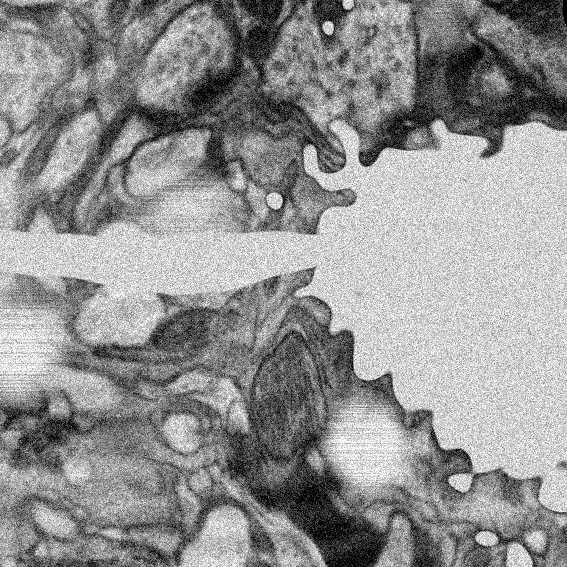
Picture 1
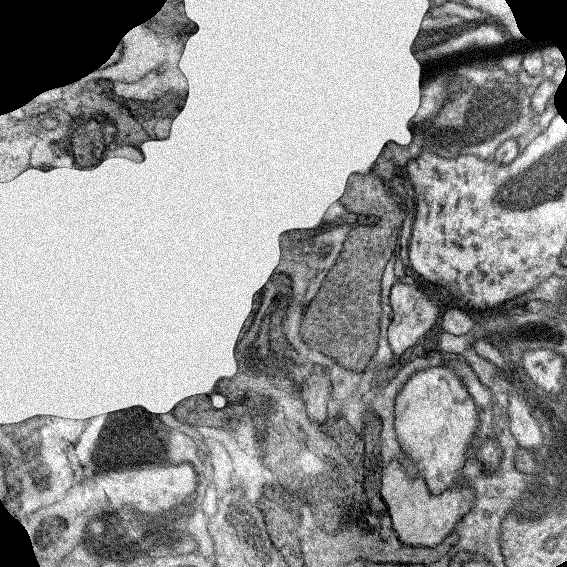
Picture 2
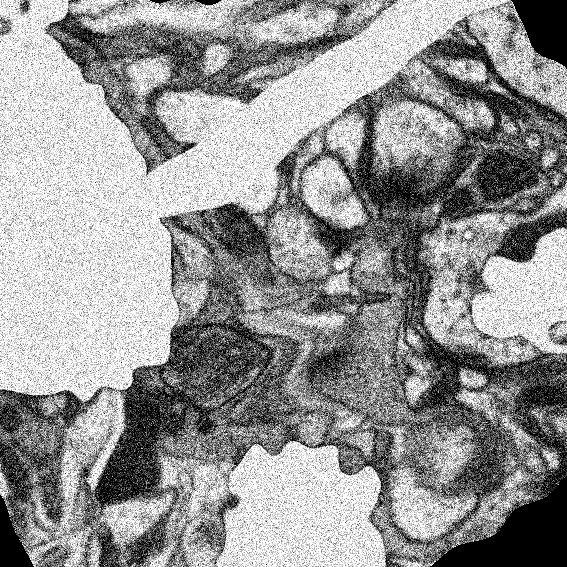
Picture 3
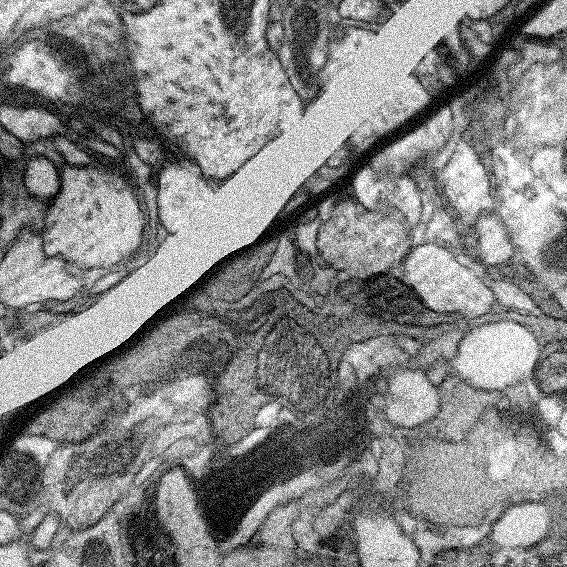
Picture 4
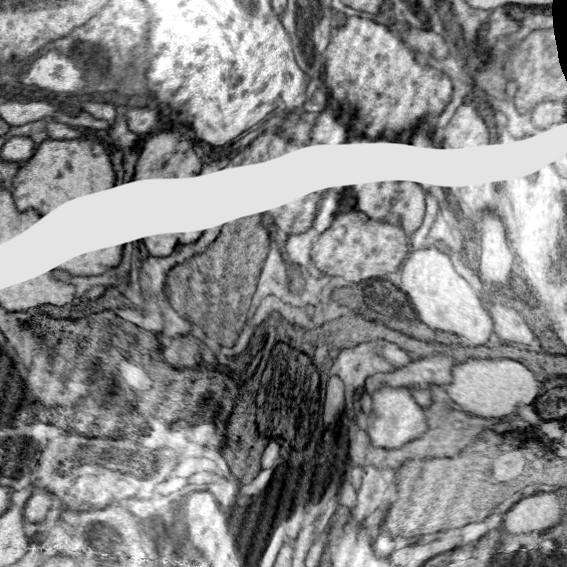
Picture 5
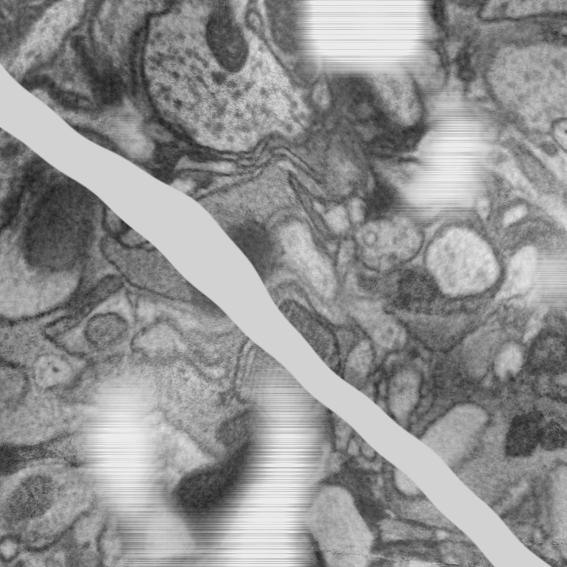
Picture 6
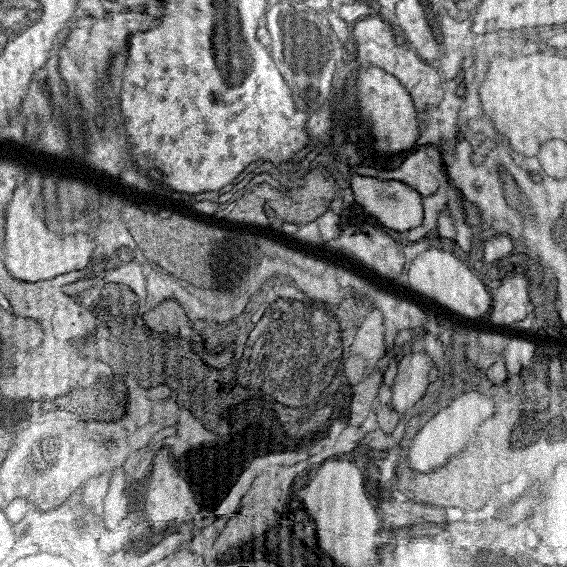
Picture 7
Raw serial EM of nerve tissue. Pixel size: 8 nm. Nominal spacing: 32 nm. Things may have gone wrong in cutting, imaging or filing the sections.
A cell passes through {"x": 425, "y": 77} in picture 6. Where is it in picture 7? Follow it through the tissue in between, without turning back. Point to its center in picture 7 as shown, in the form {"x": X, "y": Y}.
{"x": 374, "y": 42}

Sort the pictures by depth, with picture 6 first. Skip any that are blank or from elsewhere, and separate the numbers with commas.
6, 7, 3, 1, 2, 5, 4

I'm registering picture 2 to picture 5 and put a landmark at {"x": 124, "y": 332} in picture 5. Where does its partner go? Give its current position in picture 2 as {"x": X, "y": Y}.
{"x": 344, "y": 443}

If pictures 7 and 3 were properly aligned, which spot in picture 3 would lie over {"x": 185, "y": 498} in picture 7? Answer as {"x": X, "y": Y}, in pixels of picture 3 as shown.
{"x": 120, "y": 509}

